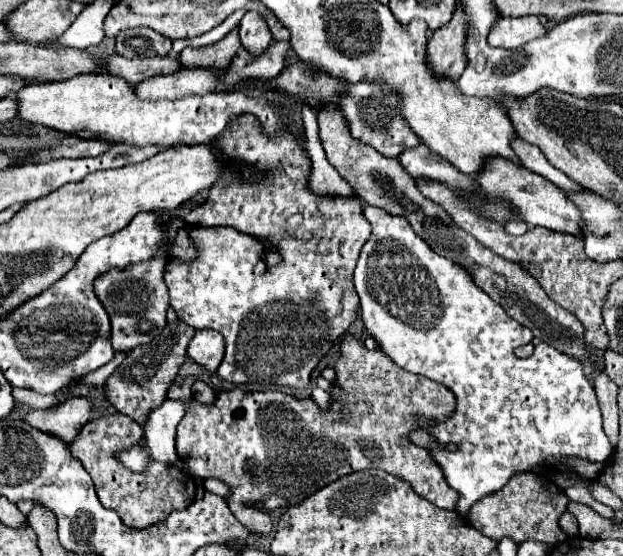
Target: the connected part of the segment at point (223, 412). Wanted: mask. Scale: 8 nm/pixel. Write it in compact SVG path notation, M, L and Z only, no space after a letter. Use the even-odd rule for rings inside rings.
M346 335L346 337L344 337L344 341L340 343L340 351L342 351L342 357L336 361L336 375L338 375L338 377L336 377L334 389L332 389L332 393L330 393L334 399L332 399L332 405L330 405L328 411L320 411L318 405L316 405L312 399L294 399L294 397L288 397L288 395L282 393L282 391L244 391L244 389L240 389L240 387L234 387L234 389L230 389L230 391L220 391L220 393L218 393L218 401L216 401L214 405L200 405L200 403L198 403L196 399L192 399L192 397L178 397L176 385L172 385L172 387L168 389L168 395L166 395L166 397L172 399L172 401L176 401L176 399L184 401L184 403L186 403L186 411L188 411L186 417L180 421L178 433L176 433L176 451L178 451L178 457L188 465L188 469L190 469L190 473L192 473L194 477L202 477L202 479L214 477L214 479L220 479L220 481L224 481L224 483L230 485L230 489L238 495L238 499L240 499L242 503L252 503L252 505L256 505L256 507L262 507L262 509L268 511L268 513L272 513L272 511L276 511L276 509L280 509L280 507L290 507L290 505L294 505L294 503L302 503L306 497L310 497L312 493L316 493L316 491L322 489L324 485L336 481L338 477L348 475L348 473L352 473L352 471L364 471L364 469L382 469L382 471L386 471L386 473L398 475L398 477L406 479L406 481L414 487L414 491L418 491L418 495L422 495L424 499L428 499L428 501L434 503L436 507L440 507L440 509L456 509L460 495L456 495L454 489L446 483L446 477L444 477L444 473L442 473L442 467L440 467L438 463L434 463L432 455L430 455L426 449L414 445L414 443L410 441L410 437L408 437L412 431L420 429L422 425L438 425L438 423L446 421L446 419L454 413L454 409L456 409L456 397L454 397L454 393L452 393L450 389L446 389L444 385L438 385L438 383L434 383L434 381L430 381L430 379L424 379L424 377L418 377L418 375L412 375L412 373L402 371L400 367L396 367L396 363L394 363L382 349L370 351L370 349L366 349L364 343L358 341L354 335Z

